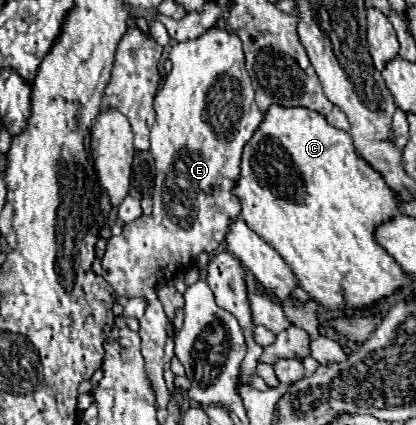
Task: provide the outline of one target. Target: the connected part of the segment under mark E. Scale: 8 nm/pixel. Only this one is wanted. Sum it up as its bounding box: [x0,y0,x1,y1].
[103,26,263,408]

